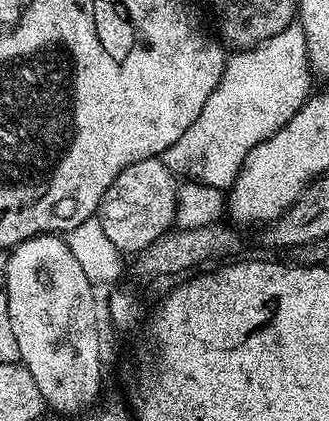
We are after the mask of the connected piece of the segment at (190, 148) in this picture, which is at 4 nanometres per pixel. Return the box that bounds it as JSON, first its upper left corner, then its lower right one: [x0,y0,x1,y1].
[160,23,312,228]

